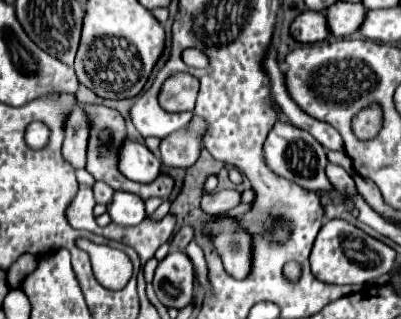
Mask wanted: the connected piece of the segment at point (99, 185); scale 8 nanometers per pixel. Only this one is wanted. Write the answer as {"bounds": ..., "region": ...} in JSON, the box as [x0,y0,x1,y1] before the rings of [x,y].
{"bounds":[93,181,113,205],"region":[[[95,181],[95,185],[93,185],[93,193],[95,193],[97,203],[107,205],[107,203],[109,203],[109,195],[113,193],[113,189],[111,189],[107,183],[103,183],[103,181]]]}

